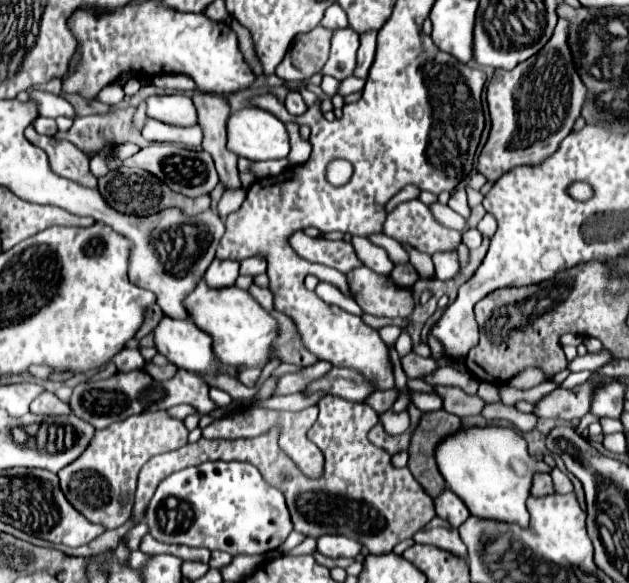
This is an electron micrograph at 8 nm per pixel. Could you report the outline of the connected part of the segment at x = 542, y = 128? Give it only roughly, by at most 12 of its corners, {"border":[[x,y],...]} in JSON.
{"border":[[560,18],[494,70],[476,166],[496,182],[558,150],[586,100]]}

